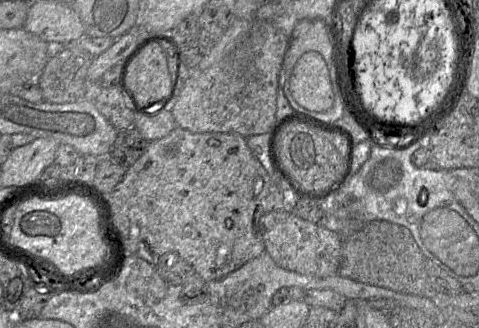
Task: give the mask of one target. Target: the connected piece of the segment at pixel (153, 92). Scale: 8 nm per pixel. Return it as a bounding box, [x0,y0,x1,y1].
[124,43,170,105]

